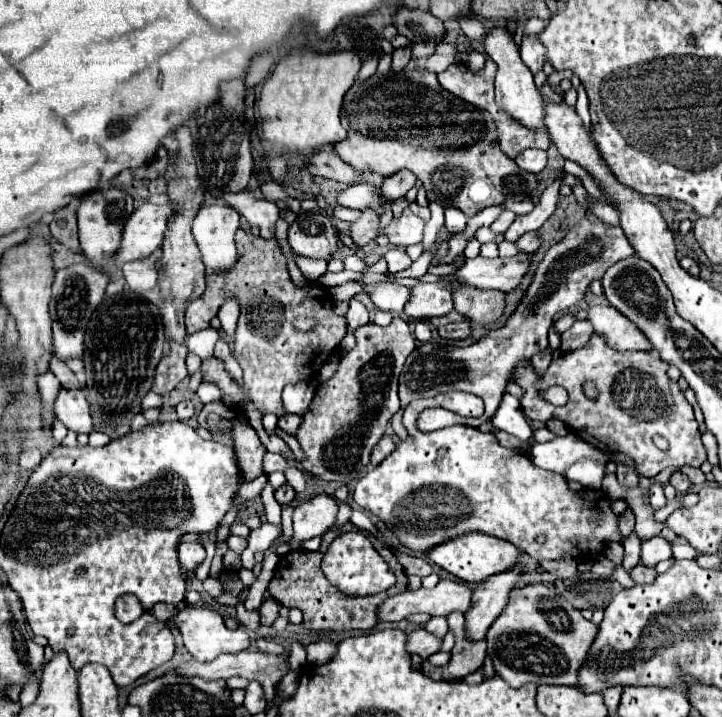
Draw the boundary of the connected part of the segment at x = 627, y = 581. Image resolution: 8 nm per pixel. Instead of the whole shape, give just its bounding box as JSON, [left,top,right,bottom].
[613,564,636,588]

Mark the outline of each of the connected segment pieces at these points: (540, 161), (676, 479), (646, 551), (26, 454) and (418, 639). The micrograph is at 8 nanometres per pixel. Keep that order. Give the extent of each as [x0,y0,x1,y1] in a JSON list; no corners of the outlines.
[[515,148,547,174],[669,472,691,492],[641,538,671,568],[19,448,43,470],[405,628,441,660]]

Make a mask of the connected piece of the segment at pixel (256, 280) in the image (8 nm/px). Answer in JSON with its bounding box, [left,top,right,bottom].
[185,230,347,416]

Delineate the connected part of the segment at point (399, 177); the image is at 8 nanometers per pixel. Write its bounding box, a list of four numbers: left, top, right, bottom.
[379,170,415,200]

